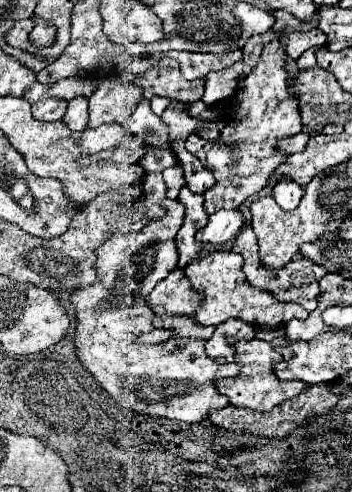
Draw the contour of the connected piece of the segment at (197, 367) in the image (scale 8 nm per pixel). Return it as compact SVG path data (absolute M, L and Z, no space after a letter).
M165 199L161 205L165 207L165 217L149 221L139 233L117 233L95 251L97 281L71 293L77 315L75 353L81 365L123 409L151 417L201 423L213 407L221 409L229 405L225 395L217 395L213 383L219 377L233 377L239 371L237 363L219 365L213 361L205 353L203 339L169 339L159 345L135 343L139 335L154 329L153 311L147 307L145 297L179 261L175 235L183 223L185 207L173 199Z

